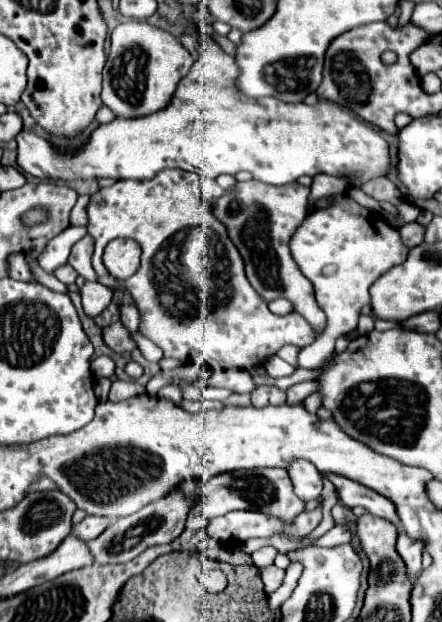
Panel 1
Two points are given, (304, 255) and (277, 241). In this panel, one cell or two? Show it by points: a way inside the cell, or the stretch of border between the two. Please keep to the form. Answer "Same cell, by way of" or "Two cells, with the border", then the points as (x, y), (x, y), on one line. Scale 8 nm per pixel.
Two cells, with the border (309, 213), (304, 218), (302, 225), (296, 228), (296, 231), (290, 238), (289, 247), (292, 258), (296, 261), (300, 272), (310, 280), (315, 294)

